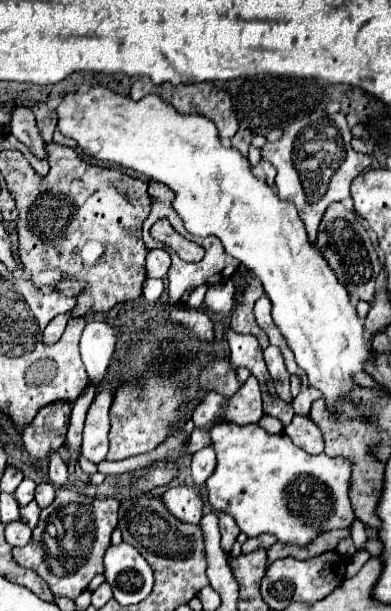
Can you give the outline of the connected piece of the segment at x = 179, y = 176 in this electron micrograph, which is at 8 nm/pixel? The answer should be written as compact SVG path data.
M95 85L87 93L67 93L57 107L57 129L77 141L79 151L89 157L111 161L121 167L147 175L153 181L165 183L175 193L175 211L185 223L191 235L215 235L221 239L225 251L251 269L263 283L267 297L273 303L273 321L287 339L289 349L295 355L297 365L307 373L309 385L319 389L329 409L349 401L355 383L355 373L365 371L367 363L373 363L375 351L371 337L365 335L365 327L357 317L355 305L349 299L347 289L337 281L335 273L323 259L323 255L309 243L307 231L295 205L281 201L277 193L251 173L249 161L233 147L223 147L215 125L203 115L179 115L159 95L147 95L141 101L113 93L107 87Z

